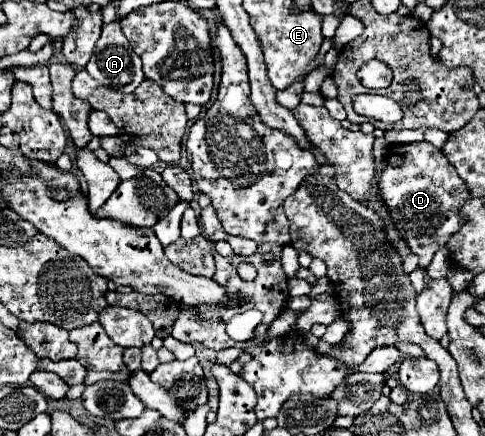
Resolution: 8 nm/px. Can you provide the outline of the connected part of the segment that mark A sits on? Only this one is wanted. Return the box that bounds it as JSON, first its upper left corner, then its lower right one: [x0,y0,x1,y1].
[85,21,145,93]

